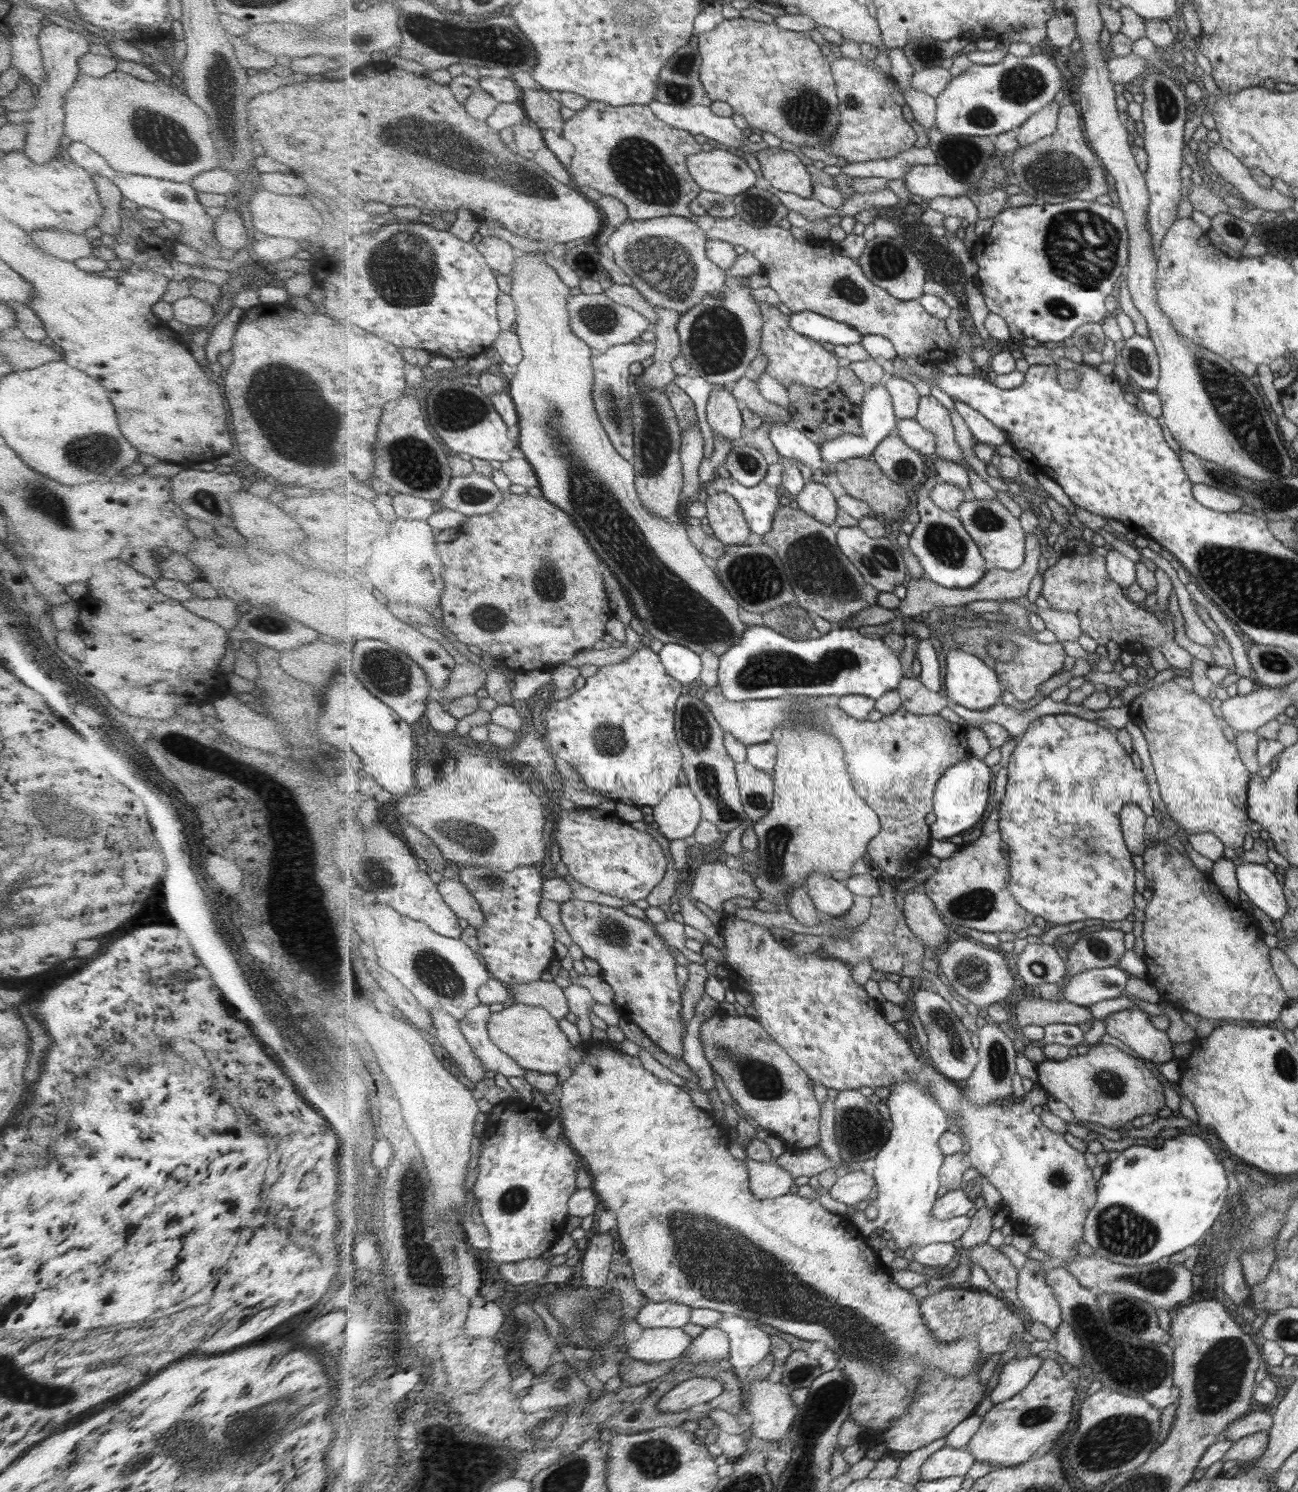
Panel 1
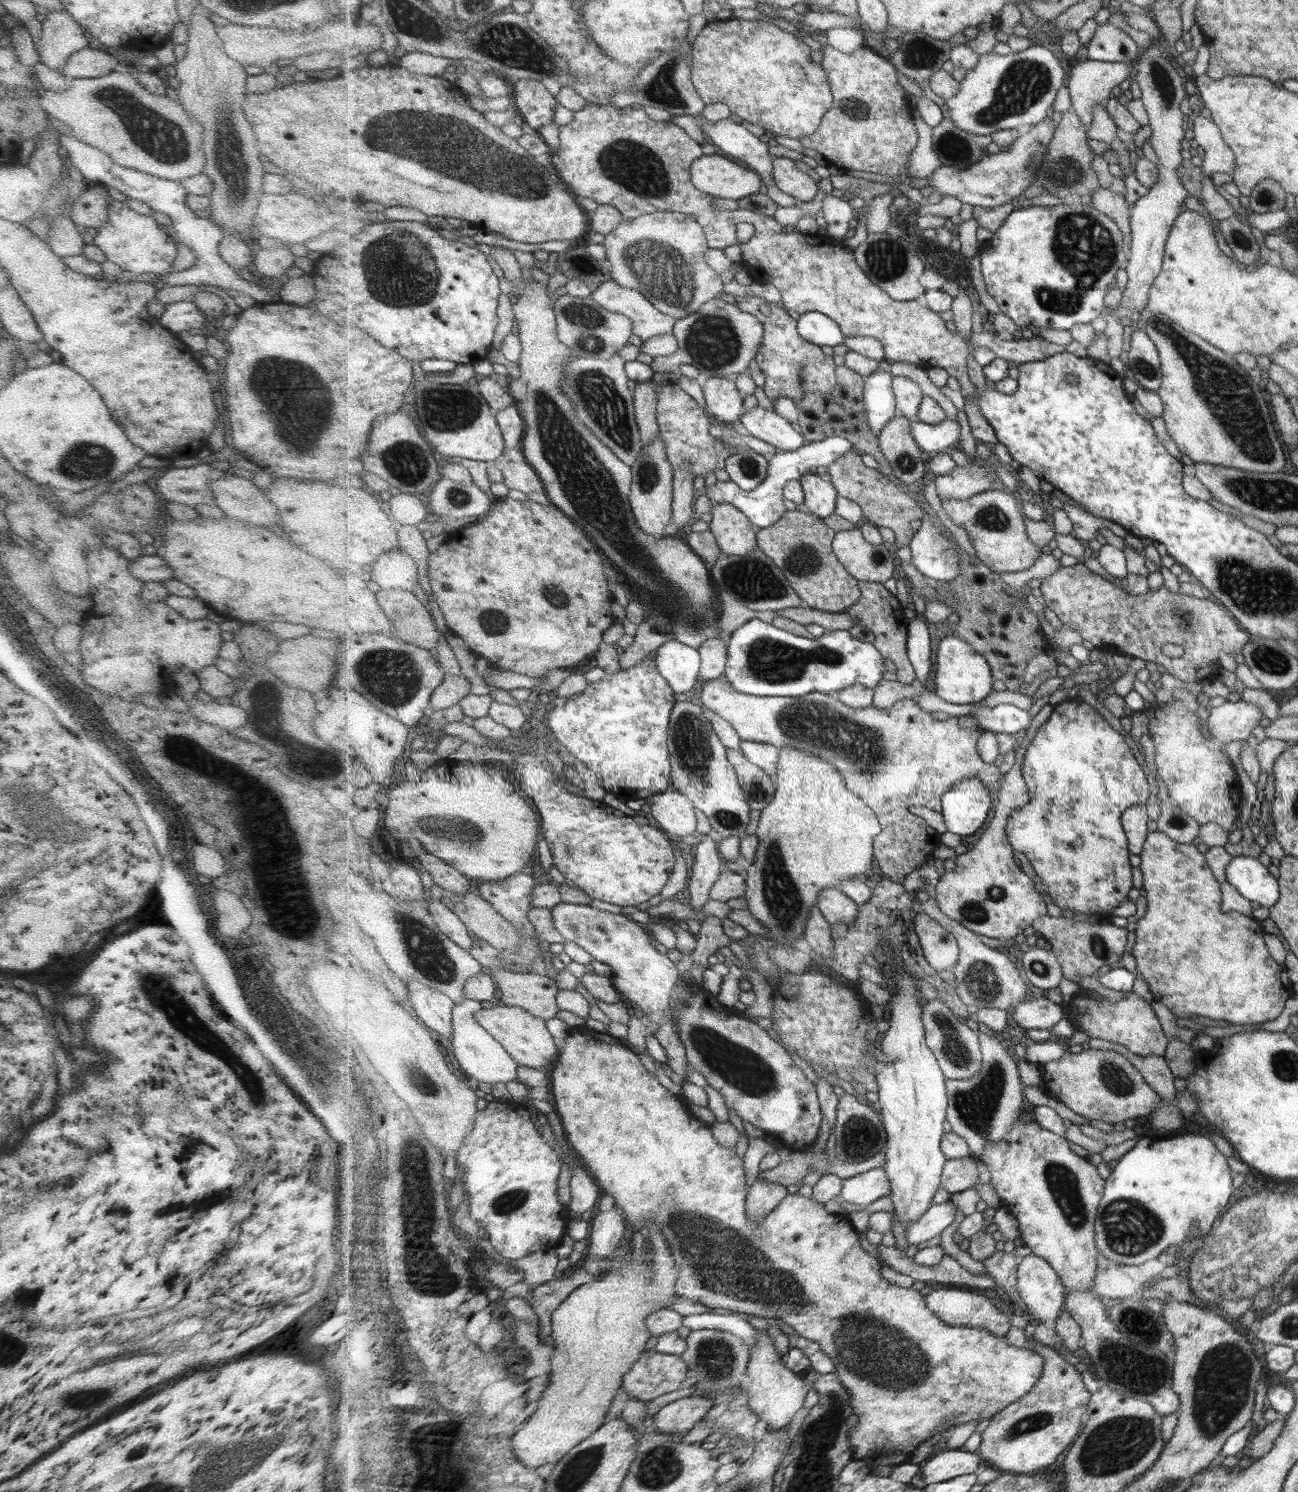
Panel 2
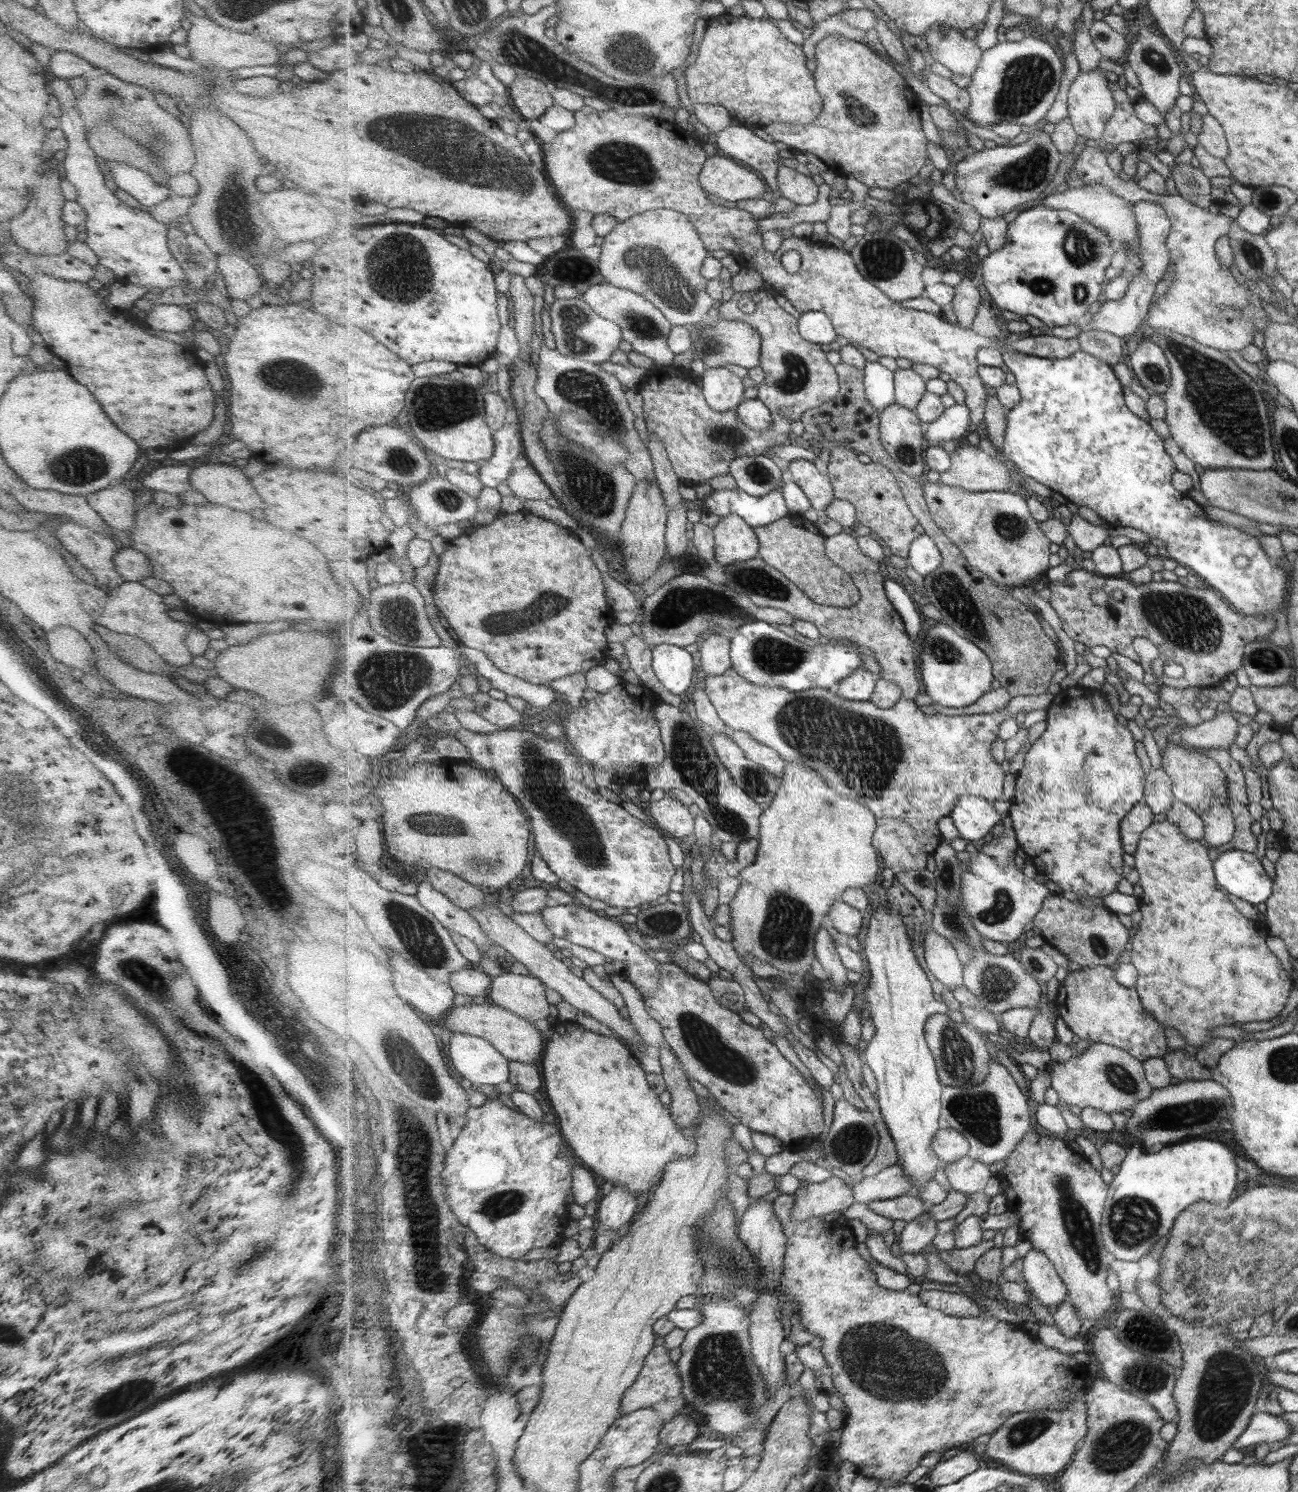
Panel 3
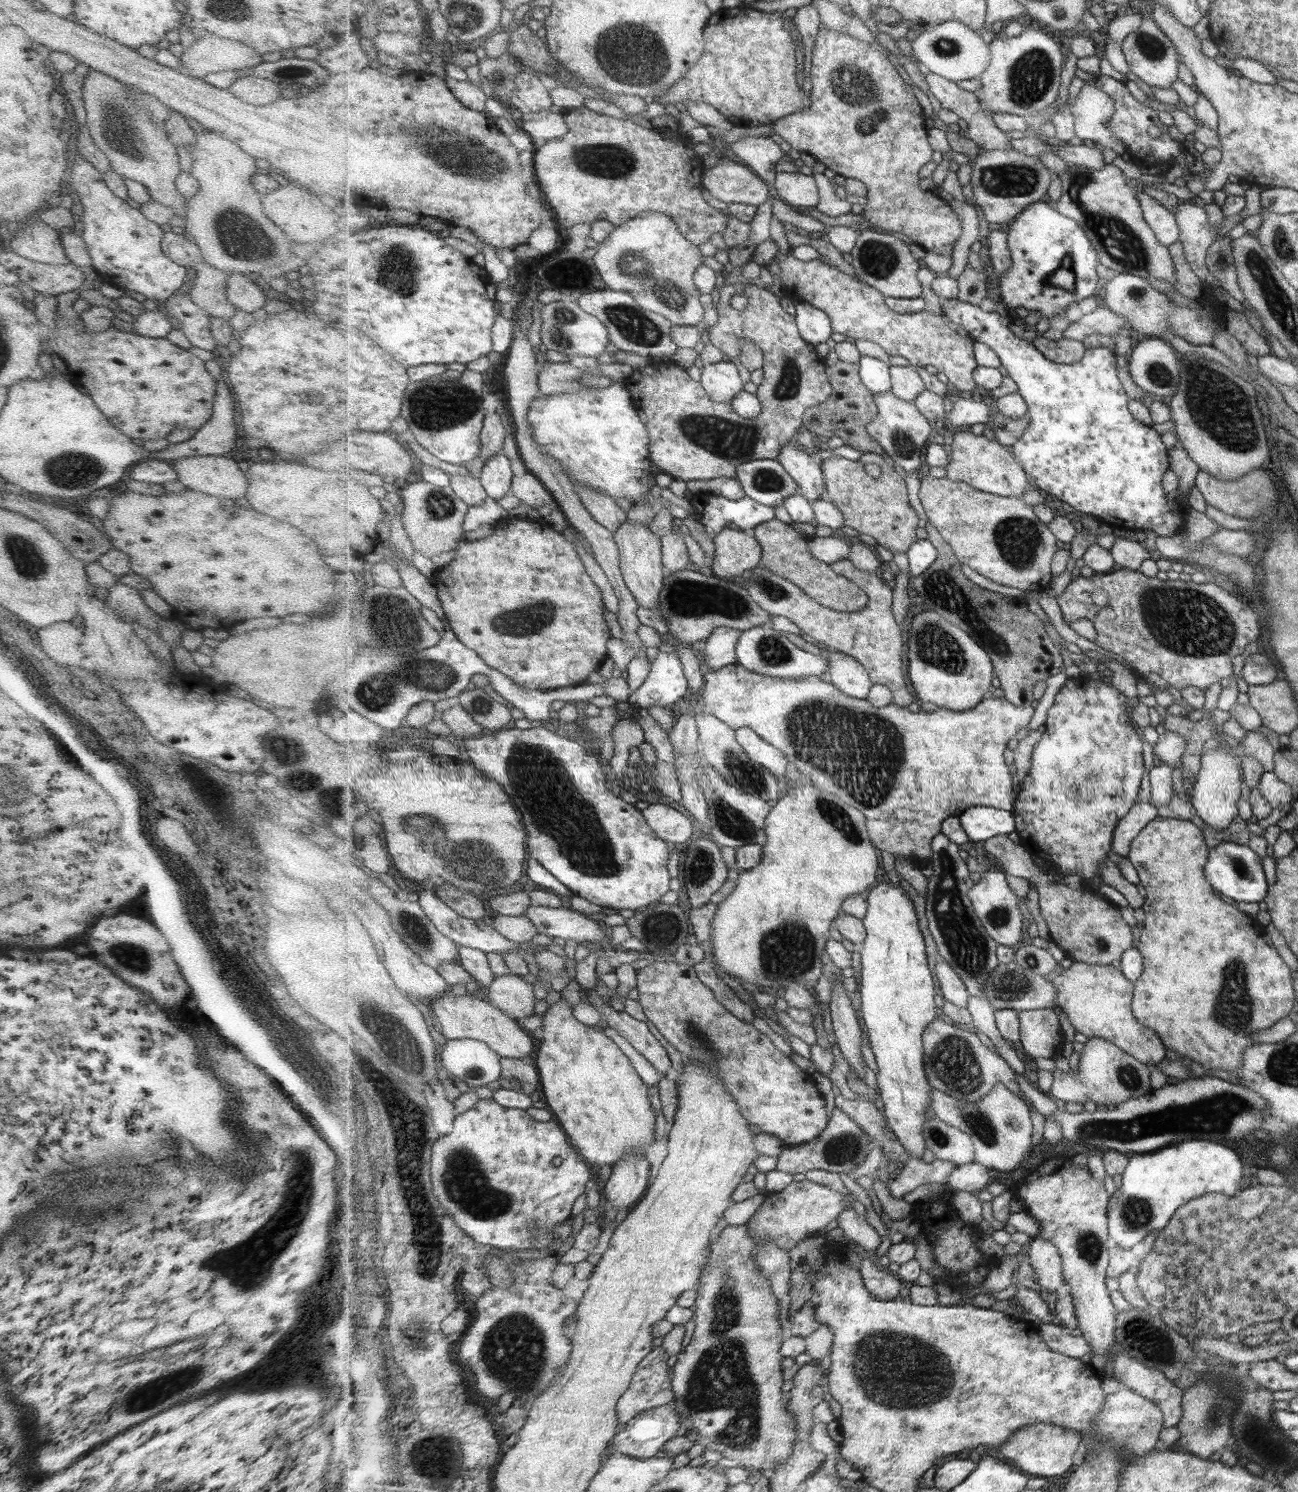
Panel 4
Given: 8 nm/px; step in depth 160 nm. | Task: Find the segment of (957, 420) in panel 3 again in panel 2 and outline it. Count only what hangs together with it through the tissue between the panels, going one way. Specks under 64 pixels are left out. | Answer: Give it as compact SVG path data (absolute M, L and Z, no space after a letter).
M947 417L939 424L913 420L912 431L915 442L925 453L943 453L945 448L957 447L961 438L961 424Z

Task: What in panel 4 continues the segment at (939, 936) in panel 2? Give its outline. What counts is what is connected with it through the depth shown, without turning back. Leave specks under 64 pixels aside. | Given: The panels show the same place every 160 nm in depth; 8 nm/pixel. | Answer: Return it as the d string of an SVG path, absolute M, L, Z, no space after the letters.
M941 956L933 963L933 969L941 986L944 1000L957 1005L959 1009L968 1009L967 1005L969 1005L971 996L963 979Z

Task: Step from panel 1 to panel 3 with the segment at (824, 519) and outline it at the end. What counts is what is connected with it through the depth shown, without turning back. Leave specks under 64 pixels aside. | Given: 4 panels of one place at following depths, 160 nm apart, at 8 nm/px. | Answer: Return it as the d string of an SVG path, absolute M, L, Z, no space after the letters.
M803 459L791 461L788 470L795 483L810 498L812 508L818 513L824 513L836 498L834 487L823 466Z

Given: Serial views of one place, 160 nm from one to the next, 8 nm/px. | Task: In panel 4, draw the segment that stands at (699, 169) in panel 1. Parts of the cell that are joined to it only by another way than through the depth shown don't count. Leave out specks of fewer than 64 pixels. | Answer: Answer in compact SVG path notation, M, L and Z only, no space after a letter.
M726 159L705 170L703 182L714 198L728 205L739 203L759 207L775 194L750 167Z

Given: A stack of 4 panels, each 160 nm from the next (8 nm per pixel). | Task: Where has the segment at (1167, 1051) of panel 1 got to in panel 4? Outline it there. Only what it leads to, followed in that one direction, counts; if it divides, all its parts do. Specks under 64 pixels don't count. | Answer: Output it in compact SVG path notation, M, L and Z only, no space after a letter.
M1077 961L1051 980L1058 990L1057 1006L1069 1016L1077 1032L1088 1039L1107 1039L1147 1066L1155 1066L1164 1058L1165 1048L1156 1032L1143 1026L1133 1013L1136 984L1127 979L1121 969Z

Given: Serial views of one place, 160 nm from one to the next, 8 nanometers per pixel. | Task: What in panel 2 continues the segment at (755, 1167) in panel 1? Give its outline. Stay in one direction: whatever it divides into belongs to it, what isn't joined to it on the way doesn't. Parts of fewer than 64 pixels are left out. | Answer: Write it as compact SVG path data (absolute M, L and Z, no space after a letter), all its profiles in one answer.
M757 1177L746 1198L747 1216L752 1222L760 1222L771 1214L787 1195L789 1192L785 1186L768 1182L768 1180L760 1180Z

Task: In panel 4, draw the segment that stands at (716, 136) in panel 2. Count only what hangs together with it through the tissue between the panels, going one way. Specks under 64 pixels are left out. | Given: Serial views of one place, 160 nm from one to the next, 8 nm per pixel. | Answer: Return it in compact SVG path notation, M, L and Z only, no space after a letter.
M743 137L730 144L731 151L775 191L777 162L787 156L769 137Z

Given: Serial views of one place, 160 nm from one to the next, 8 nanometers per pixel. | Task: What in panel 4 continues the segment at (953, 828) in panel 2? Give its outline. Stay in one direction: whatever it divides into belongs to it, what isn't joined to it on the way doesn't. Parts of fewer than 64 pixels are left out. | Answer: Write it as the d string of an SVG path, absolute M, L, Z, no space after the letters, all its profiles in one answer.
M972 806L959 818L964 832L974 842L985 842L1017 830L1015 813L993 806Z

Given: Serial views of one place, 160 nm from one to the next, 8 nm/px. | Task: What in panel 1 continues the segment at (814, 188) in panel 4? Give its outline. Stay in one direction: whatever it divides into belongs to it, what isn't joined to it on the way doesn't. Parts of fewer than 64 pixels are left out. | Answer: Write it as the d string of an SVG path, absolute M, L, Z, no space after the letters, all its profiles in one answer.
M786 145L761 149L755 156L771 188L798 194L801 198L813 196L815 182L810 171Z

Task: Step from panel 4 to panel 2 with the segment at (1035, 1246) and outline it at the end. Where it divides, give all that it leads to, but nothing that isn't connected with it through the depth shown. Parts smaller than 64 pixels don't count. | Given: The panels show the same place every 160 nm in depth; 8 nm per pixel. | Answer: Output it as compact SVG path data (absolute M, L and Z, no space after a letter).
M1032 1252L1022 1257L1018 1266L1018 1287L1037 1322L1056 1321L1064 1311L1067 1288L1057 1271L1043 1257Z

